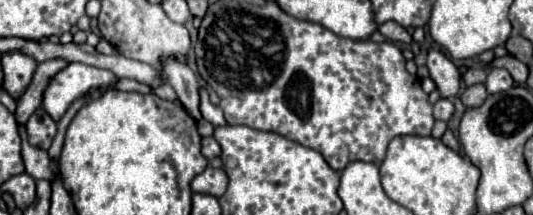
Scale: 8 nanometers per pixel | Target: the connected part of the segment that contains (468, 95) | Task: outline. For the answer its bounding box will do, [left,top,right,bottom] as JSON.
[461,84,487,108]

